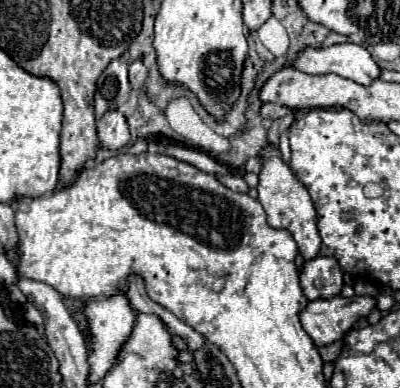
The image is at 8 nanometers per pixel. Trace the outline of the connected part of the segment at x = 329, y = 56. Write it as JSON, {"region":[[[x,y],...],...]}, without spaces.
{"region":[[[334,44],[328,48],[306,46],[304,50],[296,52],[290,66],[306,74],[334,72],[362,86],[368,86],[380,76],[380,68],[372,60],[370,52],[358,44]]]}

